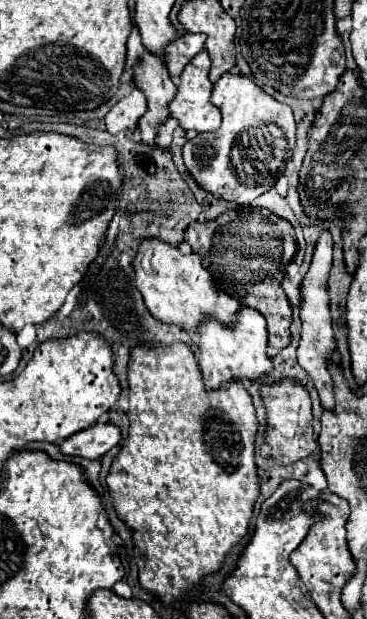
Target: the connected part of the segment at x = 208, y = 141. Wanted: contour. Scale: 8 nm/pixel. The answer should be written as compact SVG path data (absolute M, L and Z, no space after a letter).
M223 74L213 86L211 104L219 108L223 122L219 130L187 140L183 146L185 168L197 186L217 200L249 206L257 196L275 186L293 154L293 112L241 74Z

